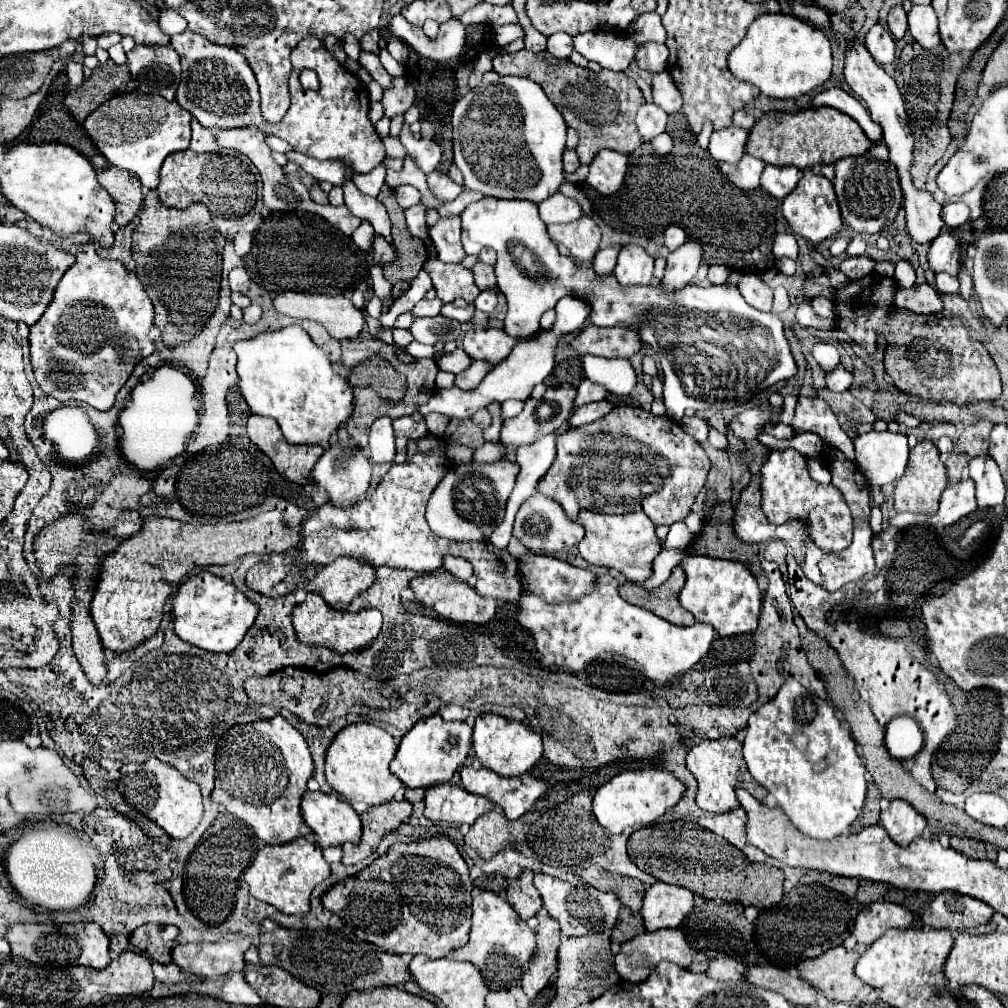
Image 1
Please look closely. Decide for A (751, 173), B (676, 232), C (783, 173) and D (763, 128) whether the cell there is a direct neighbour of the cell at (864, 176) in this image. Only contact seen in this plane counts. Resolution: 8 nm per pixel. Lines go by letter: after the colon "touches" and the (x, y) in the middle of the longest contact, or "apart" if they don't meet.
A: apart
B: apart
C: apart
D: touches (854, 155)

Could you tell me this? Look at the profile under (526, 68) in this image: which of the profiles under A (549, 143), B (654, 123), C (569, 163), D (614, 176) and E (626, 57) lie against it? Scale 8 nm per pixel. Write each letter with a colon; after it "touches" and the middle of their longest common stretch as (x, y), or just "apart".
A: touches (541, 87)
B: touches (636, 125)
C: touches (578, 156)
D: touches (608, 148)
E: touches (613, 70)

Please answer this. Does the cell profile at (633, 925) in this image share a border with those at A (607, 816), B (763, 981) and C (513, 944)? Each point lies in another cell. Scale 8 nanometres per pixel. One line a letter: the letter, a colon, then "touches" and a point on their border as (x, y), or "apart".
A: apart
B: apart
C: apart

